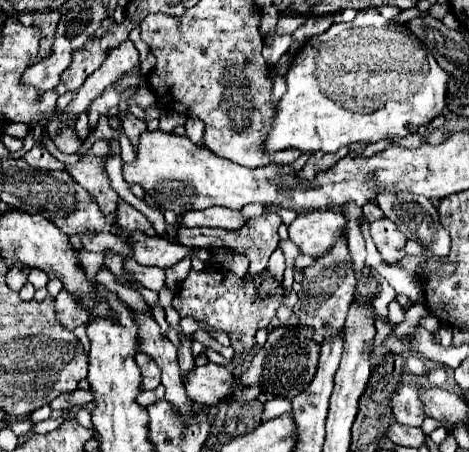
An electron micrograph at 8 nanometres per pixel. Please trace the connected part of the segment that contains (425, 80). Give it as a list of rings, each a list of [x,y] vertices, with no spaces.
[[[306,41],[294,55],[292,67],[286,73],[288,89],[278,103],[272,131],[266,137],[266,151],[294,147],[300,151],[322,149],[326,153],[336,153],[342,145],[350,143],[376,143],[390,135],[406,137],[448,111],[448,79],[448,73],[436,63],[436,59],[426,57],[426,73],[422,73],[422,81],[418,81],[418,89],[414,89],[410,97],[402,97],[402,101],[382,101],[382,105],[370,109],[370,113],[366,113],[366,109],[346,109],[346,105],[338,105],[334,97],[322,93],[322,85],[318,85],[318,45]]]

